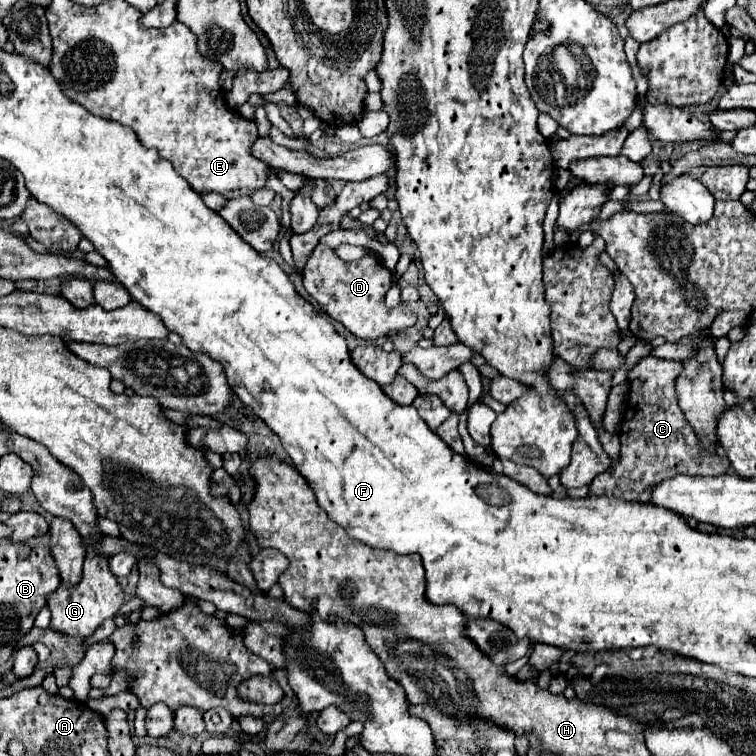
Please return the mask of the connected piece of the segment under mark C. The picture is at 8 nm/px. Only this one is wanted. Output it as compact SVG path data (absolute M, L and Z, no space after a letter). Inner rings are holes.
M642 357L628 369L630 405L634 409L634 421L624 421L620 427L620 459L610 463L606 473L600 473L592 485L590 495L618 497L624 501L650 501L650 489L674 475L724 475L730 461L718 455L710 455L698 447L694 429L686 423L674 391L674 379L682 371L680 361L668 361L658 357Z

